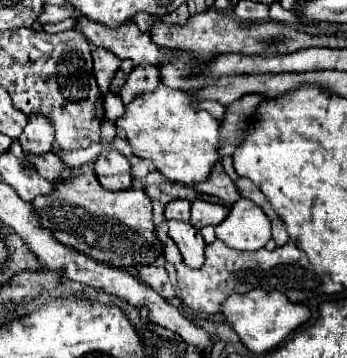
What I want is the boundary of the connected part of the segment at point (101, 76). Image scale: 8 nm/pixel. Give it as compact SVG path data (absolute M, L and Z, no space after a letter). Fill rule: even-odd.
M92 48L92 58L94 58L94 76L96 76L96 82L102 90L102 94L108 92L108 86L120 66L120 60L116 58L116 54L110 54L108 50L102 50L102 48Z

